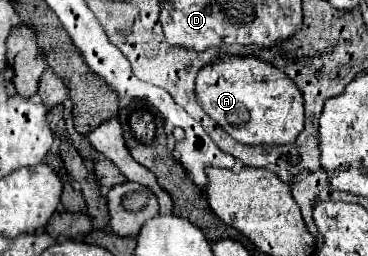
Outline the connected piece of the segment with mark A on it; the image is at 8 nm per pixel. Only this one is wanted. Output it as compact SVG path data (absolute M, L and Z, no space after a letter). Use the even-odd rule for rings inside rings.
M220 55L220 61L206 65L196 77L196 101L208 117L212 117L232 139L244 145L288 145L292 143L304 127L304 107L302 95L296 85L274 65L238 55Z

